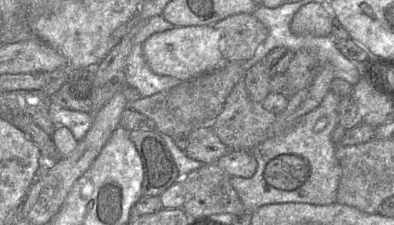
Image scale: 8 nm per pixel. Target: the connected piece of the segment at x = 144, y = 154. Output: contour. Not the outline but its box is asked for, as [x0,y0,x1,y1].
[129,129,179,196]

